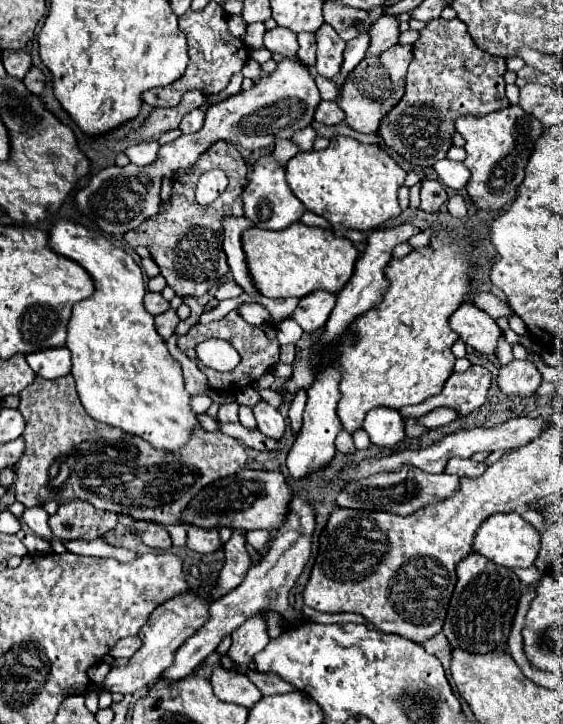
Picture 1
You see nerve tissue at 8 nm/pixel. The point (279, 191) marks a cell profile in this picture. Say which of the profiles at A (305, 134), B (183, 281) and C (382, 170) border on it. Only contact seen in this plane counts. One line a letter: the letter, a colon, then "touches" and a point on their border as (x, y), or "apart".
A: apart
B: touches (242, 193)
C: touches (292, 190)

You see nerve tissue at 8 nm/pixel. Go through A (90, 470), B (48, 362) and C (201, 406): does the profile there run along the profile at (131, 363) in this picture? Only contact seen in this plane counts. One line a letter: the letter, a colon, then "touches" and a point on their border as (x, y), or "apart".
A: touches (121, 428)
B: touches (71, 358)
C: touches (192, 407)

